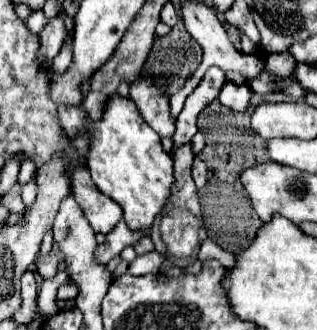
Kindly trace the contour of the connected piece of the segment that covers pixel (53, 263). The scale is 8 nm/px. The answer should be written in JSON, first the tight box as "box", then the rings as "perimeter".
{"box":[35,252,57,280],"perimeter":[[[49,252],[47,256],[41,256],[37,254],[35,258],[35,266],[37,266],[37,272],[47,280],[47,278],[53,278],[57,274],[57,256],[53,252]]]}

